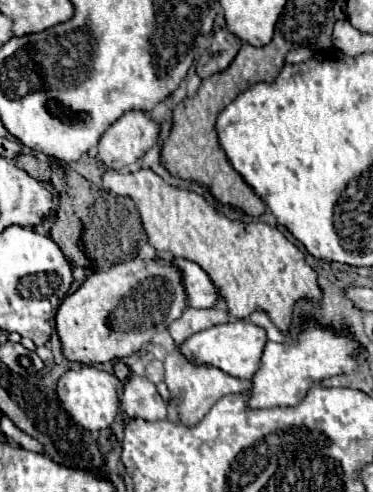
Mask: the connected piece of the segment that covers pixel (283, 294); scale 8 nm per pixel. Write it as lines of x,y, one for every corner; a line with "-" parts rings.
141,168
133,174
107,170
101,182
105,190
117,196
129,196
137,204
151,246
173,258
197,262
211,276
231,316
247,318
255,310
265,310
273,324
281,332
287,332
295,300
321,298
315,270
281,230
265,222
245,224
241,220
231,220
197,192
173,188
151,168

